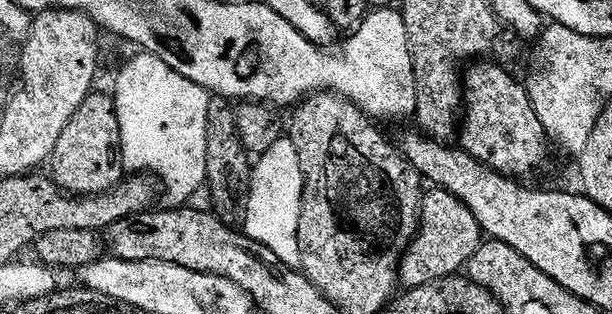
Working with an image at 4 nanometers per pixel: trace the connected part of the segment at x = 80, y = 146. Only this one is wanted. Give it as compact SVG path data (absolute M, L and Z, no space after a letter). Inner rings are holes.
M93 95L72 115L55 145L51 166L53 181L66 194L88 195L115 189L123 180L119 120L108 96Z

